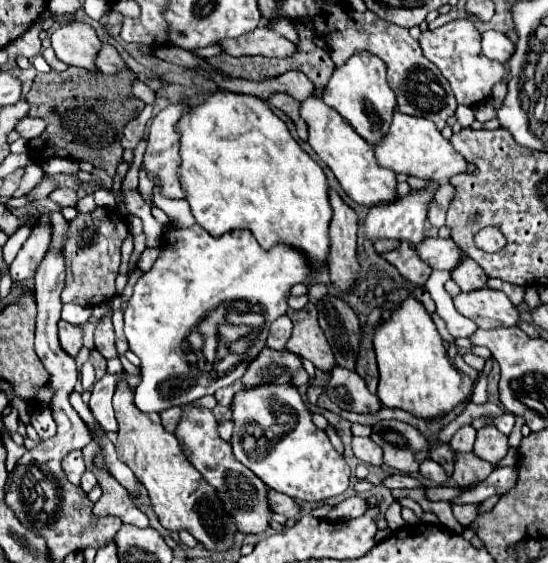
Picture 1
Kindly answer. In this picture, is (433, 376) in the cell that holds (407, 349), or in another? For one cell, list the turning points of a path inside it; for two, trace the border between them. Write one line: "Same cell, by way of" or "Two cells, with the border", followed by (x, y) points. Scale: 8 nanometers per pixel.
Same cell, by way of (425, 359)

